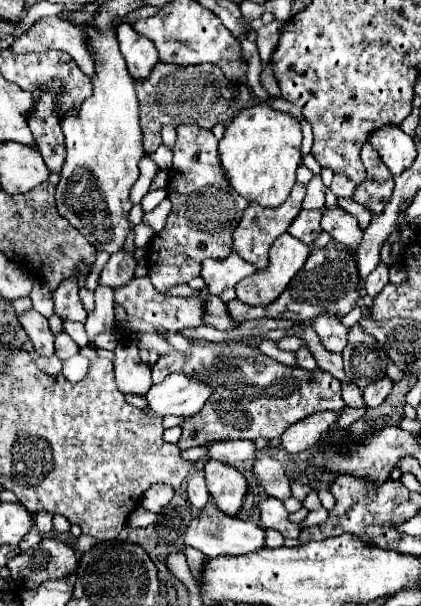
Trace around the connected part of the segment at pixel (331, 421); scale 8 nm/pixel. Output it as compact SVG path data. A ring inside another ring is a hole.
M319 411L317 415L305 417L303 421L291 425L289 431L281 435L281 447L291 453L299 453L313 447L315 443L319 443L325 431L329 431L329 427L337 425L339 417L341 417L339 411Z

